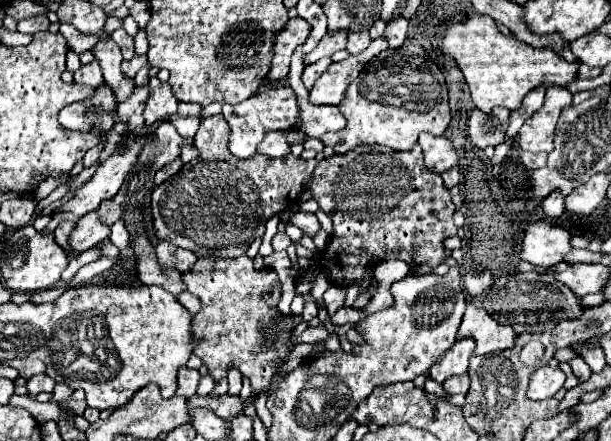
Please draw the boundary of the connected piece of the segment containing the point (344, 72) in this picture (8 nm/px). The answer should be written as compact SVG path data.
M377 37L371 41L371 45L359 53L359 55L349 55L347 59L333 63L313 85L309 93L309 101L313 105L339 105L347 93L347 87L351 81L357 79L361 69L381 51L389 49L385 37Z

